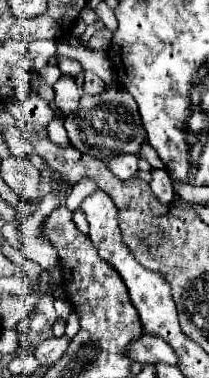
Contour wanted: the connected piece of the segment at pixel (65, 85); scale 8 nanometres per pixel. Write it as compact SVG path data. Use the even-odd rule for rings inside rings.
M63 75L55 85L55 107L61 109L65 115L69 115L71 111L75 111L79 107L79 99L81 99L81 93L79 89L75 87L75 81L67 75Z

